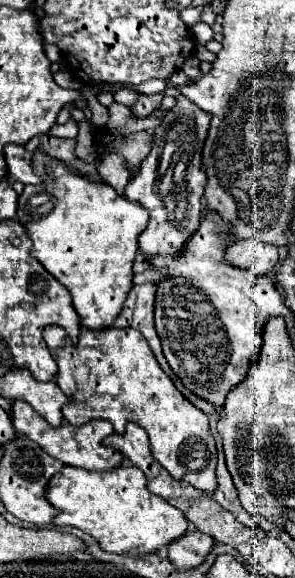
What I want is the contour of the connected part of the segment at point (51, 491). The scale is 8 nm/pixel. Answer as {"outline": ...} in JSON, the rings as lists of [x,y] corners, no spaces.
{"outline":[[[122,464],[108,472],[90,472],[82,468],[64,466],[58,474],[50,478],[44,494],[46,500],[58,510],[56,518],[52,520],[56,526],[76,526],[94,536],[100,542],[100,546],[108,552],[130,552],[130,554],[156,552],[160,546],[184,536],[184,532],[188,530],[188,520],[184,518],[184,512],[180,512],[162,496],[148,492],[144,472],[140,472],[140,468],[132,464]]]}

